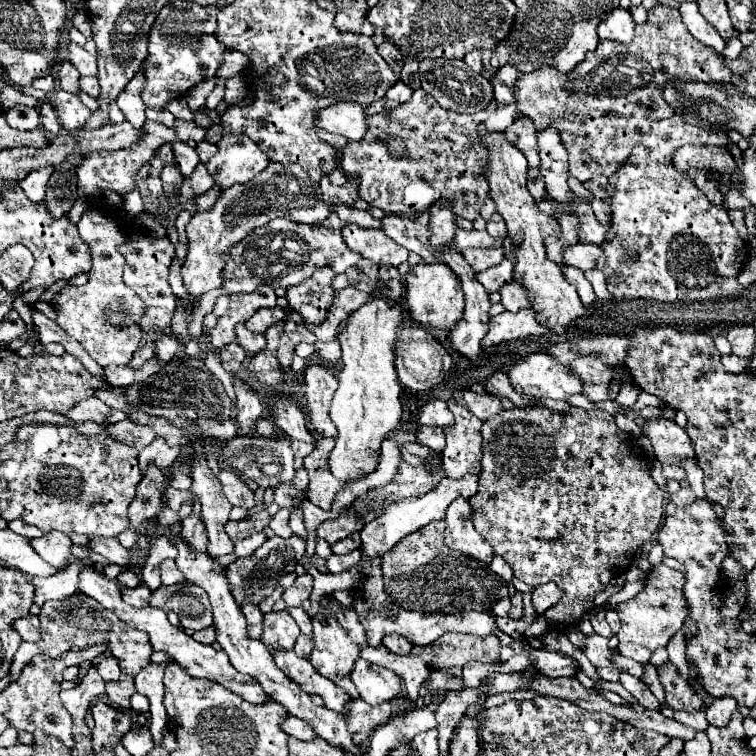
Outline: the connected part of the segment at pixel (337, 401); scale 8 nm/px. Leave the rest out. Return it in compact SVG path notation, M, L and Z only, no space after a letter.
M377 290L371 294L371 300L365 302L359 310L351 312L347 318L345 328L337 334L337 340L341 344L341 362L343 368L337 374L339 388L331 402L331 420L337 426L337 444L329 456L329 468L335 478L339 480L357 480L377 468L381 442L387 438L389 432L393 432L401 420L403 414L403 386L399 382L397 370L395 370L395 342L401 332L403 316L399 302L389 304L389 298L383 294L377 294Z

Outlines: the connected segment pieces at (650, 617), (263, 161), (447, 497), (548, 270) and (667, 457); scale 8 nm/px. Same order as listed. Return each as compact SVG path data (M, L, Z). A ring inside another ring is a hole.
M655 564L645 578L645 588L629 602L617 606L617 614L623 622L617 638L619 642L635 642L651 652L667 646L667 642L681 630L687 618L687 602L683 596L685 576L679 570L667 568L665 564Z
M229 136L217 148L219 152L207 162L207 170L213 182L219 186L219 192L233 184L253 180L269 164L267 156L251 138Z
M467 474L465 478L459 480L451 480L451 478L443 478L431 492L419 496L419 498L409 498L409 500L401 500L391 504L379 518L375 518L373 522L369 522L363 530L361 530L361 558L365 562L373 562L375 558L381 558L385 552L389 552L397 542L401 542L405 536L409 536L411 532L419 530L421 526L433 522L433 520L441 520L445 518L445 510L447 506L457 498L471 498L477 492L477 474Z
M493 134L493 138L489 138L489 150L493 150L493 166L489 166L489 188L491 188L491 198L495 200L497 204L497 212L503 216L505 224L507 224L507 234L509 238L513 240L513 256L517 258L515 262L515 268L513 268L513 280L525 284L531 292L531 300L533 300L533 310L537 312L537 322L547 326L549 330L561 334L565 332L565 328L579 316L585 316L585 306L583 302L579 300L577 296L577 290L575 286L571 286L563 274L561 274L561 268L551 262L547 258L547 252L545 252L545 238L549 234L561 234L561 226L559 222L553 218L553 216L547 216L547 214L539 214L539 206L537 202L533 200L533 196L529 194L527 190L527 160L525 156L521 154L521 150L517 150L515 146L509 146L509 142L505 142L505 136L499 136L499 134Z
M657 418L649 420L643 432L651 438L655 458L661 464L679 464L683 466L687 460L695 460L695 450L691 438L683 428L679 428L673 420Z

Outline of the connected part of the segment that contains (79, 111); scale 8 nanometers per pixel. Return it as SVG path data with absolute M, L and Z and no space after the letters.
M57 90L53 96L53 104L59 116L59 122L65 130L77 130L79 126L85 124L85 120L89 118L91 110L79 100L77 94L65 92L65 90Z

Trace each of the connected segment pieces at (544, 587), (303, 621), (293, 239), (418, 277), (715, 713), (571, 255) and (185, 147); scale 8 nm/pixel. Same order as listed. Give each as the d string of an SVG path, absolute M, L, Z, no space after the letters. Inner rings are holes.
M553 582L541 584L541 586L533 588L533 592L531 592L531 604L533 604L533 608L535 608L537 614L543 614L559 598L561 598L561 590L557 590L557 586Z
M301 606L299 608L289 608L289 614L293 616L293 620L297 622L297 626L301 628L301 632L305 636L313 636L313 632L311 632L311 618L309 618L309 614Z
M331 214L323 224L297 224L283 218L271 220L267 226L253 230L253 234L233 246L231 258L223 270L223 288L229 290L229 294L253 292L259 284L289 288L309 278L315 268L321 266L331 266L337 274L343 274L349 266L357 264L361 256L345 246L341 226L345 226L345 222L341 222L335 214ZM269 264L275 264L275 274L267 270Z
M419 262L411 266L405 276L407 284L407 306L413 324L425 324L437 330L453 330L463 314L463 294L457 276L445 264L427 264Z
M717 698L707 710L705 716L709 720L709 724L723 728L729 724L731 716L737 712L737 702L733 698Z
M575 244L573 248L565 250L565 262L579 268L579 270L591 270L595 268L597 256L601 256L601 248L599 246L585 246L585 244Z
M175 142L173 144L173 152L175 152L175 164L177 164L179 172L185 178L189 178L195 172L197 164L199 164L197 152L189 144L185 144L185 142Z

